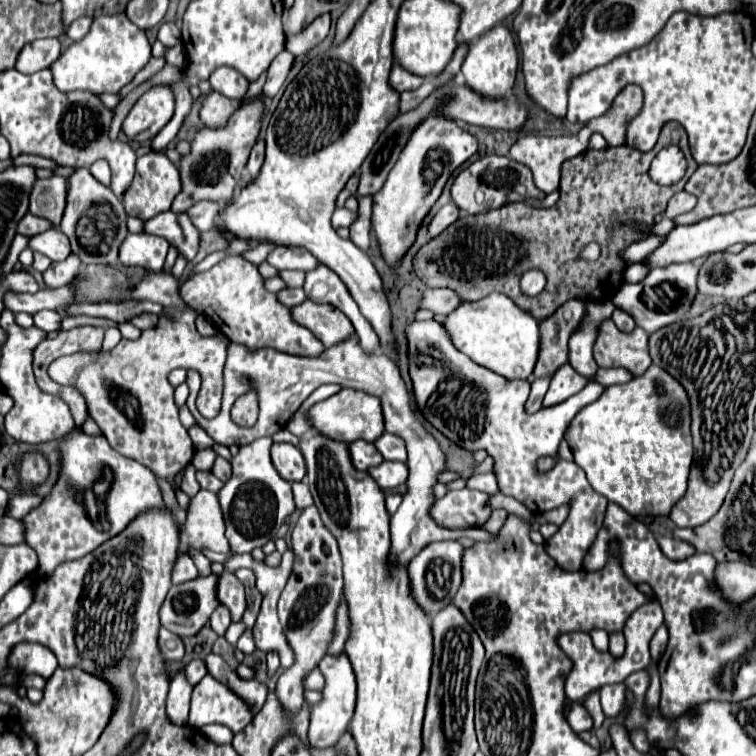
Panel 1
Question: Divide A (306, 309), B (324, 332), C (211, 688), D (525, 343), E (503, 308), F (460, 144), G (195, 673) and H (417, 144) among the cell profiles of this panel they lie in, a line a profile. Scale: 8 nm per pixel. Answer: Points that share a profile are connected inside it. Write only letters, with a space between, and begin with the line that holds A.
A B
C
D E
F H
G

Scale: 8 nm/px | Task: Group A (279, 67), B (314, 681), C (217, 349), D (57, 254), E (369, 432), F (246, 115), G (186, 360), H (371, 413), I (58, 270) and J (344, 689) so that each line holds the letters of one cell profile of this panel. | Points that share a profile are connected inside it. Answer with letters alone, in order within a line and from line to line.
A
B
C G
D
E H
F
I
J

